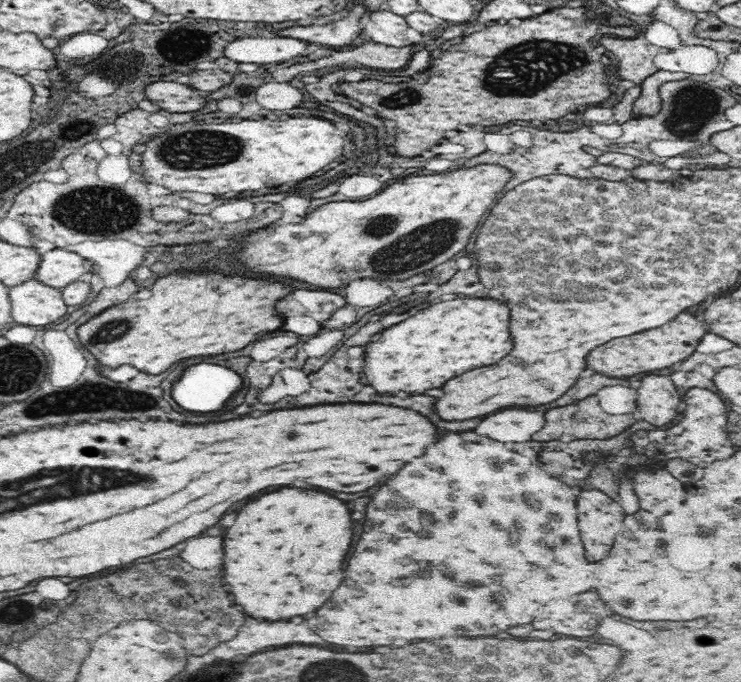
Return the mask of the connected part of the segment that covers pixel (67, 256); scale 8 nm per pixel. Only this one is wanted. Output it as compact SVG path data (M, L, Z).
M56 248L41 256L36 277L50 286L63 289L84 273L90 273L93 262L82 258L77 252Z

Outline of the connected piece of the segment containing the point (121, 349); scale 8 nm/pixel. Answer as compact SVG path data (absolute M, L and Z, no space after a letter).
M180 272L153 285L148 300L112 306L77 328L82 350L96 358L100 367L130 364L156 376L184 358L236 352L262 338L262 332L269 334L283 326L286 318L276 314L274 304L294 290L294 286L274 280Z

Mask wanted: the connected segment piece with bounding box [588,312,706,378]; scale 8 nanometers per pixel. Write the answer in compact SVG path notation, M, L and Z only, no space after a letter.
M682 312L682 314L678 314L678 318L674 318L666 326L646 330L646 332L634 334L630 338L616 338L616 340L610 340L610 342L598 346L598 350L592 350L588 354L588 368L602 372L606 376L612 376L612 378L628 378L628 376L636 376L636 374L650 372L650 370L662 370L676 362L686 360L696 350L698 342L704 338L704 334L706 334L706 330L704 330L702 322L698 322L688 312Z

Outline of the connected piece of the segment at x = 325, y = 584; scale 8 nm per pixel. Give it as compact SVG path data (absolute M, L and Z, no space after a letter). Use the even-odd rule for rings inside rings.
M280 488L278 492L270 492L260 496L258 500L250 502L248 506L244 506L240 510L240 514L236 516L236 522L226 530L224 534L224 578L226 584L230 584L230 592L238 594L238 602L242 602L244 612L252 618L262 618L262 620L290 620L292 616L302 616L308 612L314 612L316 608L320 608L332 594L334 590L338 590L342 578L344 578L344 560L350 552L352 546L352 522L350 522L350 510L346 508L346 504L334 496L316 492L316 490L298 490L298 488Z

